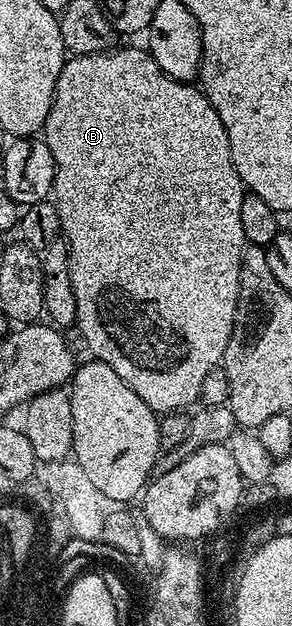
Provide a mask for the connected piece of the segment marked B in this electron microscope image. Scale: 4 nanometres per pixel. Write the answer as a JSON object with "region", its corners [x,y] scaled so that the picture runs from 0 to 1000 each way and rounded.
{"region":[[[387,75],[366,81],[332,81],[322,85],[288,85],[277,91],[236,89],[219,99],[212,113],[192,128],[192,150],[178,160],[171,171],[171,184],[158,190],[144,217],[154,228],[171,235],[171,241],[185,248],[185,260],[192,262],[192,278],[185,280],[185,299],[178,300],[185,319],[192,323],[192,335],[205,345],[205,369],[216,383],[233,387],[233,406],[240,407],[240,446],[253,458],[253,478],[267,484],[267,503],[260,505],[257,524],[274,526],[274,532],[288,537],[288,545],[301,550],[301,558],[318,572],[349,580],[363,580],[363,586],[390,586],[418,612],[432,612],[432,618],[445,618],[445,625],[459,625],[459,631],[473,631],[473,637],[486,637],[521,652],[524,660],[558,663],[565,660],[610,660],[640,655],[640,647],[668,649],[685,641],[685,626],[705,612],[705,605],[719,599],[719,593],[743,588],[767,575],[767,562],[774,561],[774,548],[788,548],[788,535],[801,522],[801,510],[808,508],[808,486],[815,484],[815,465],[822,463],[822,422],[829,420],[829,407],[842,396],[842,387],[829,375],[829,318],[839,312],[836,288],[815,280],[815,273],[795,259],[788,248],[788,228],[774,216],[774,203],[760,203],[760,190],[747,190],[747,177],[733,177],[733,171],[719,165],[719,158],[699,155],[695,142],[668,134],[640,129],[599,129],[589,123],[572,123],[541,107],[541,101],[527,101],[521,86],[503,77],[479,78],[411,78],[414,75]]]}

